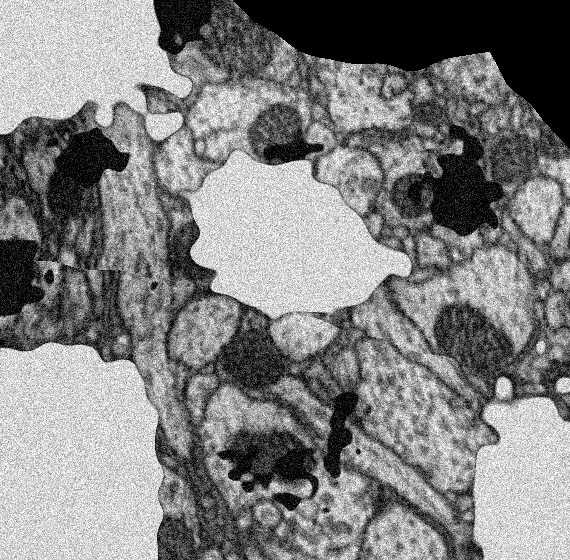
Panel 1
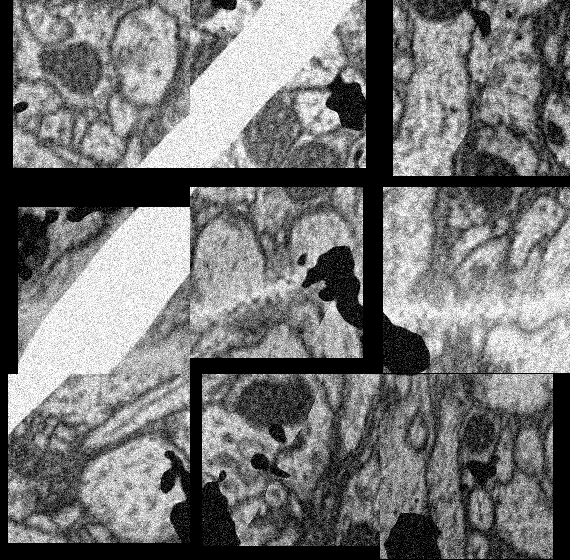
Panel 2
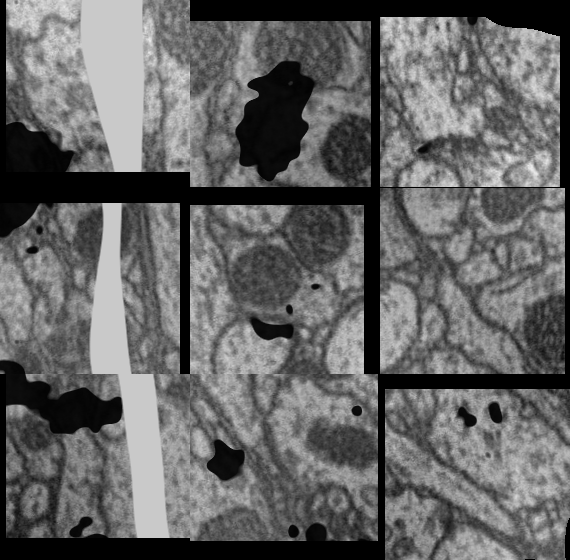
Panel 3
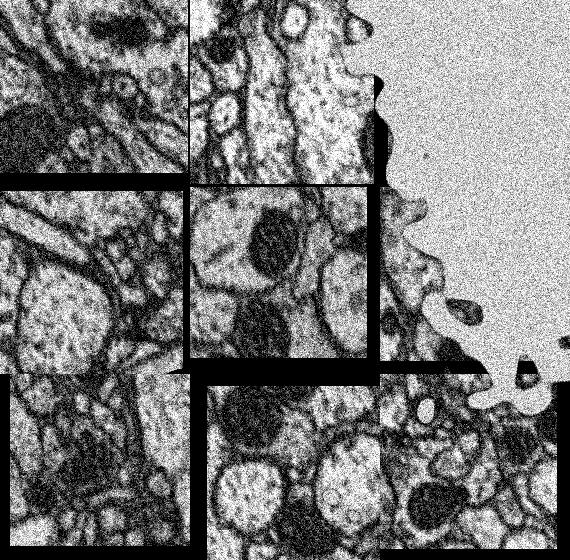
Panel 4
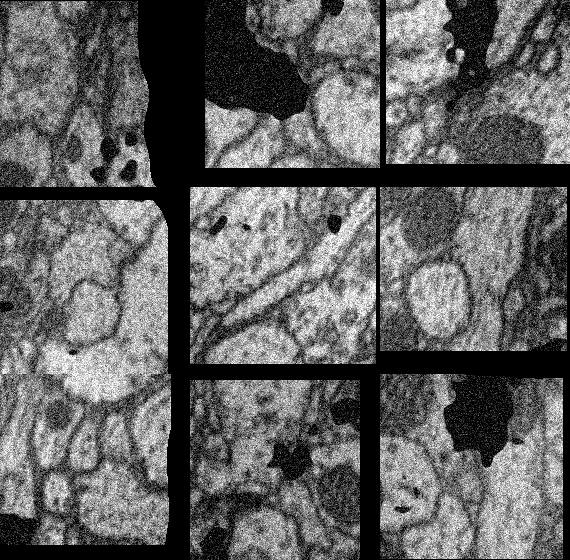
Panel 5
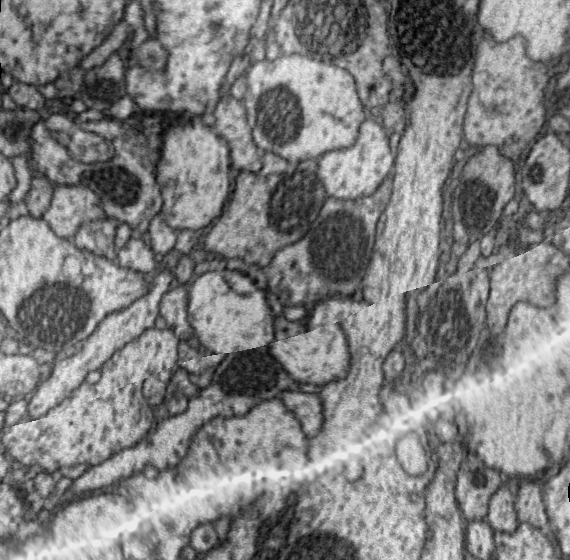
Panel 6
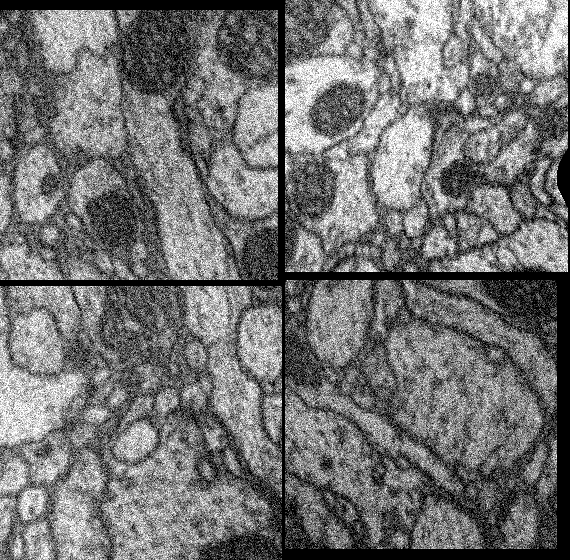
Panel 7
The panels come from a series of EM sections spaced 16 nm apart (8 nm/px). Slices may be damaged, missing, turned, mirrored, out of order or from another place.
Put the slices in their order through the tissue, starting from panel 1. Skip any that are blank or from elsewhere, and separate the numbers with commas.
1, 2, 3, 4, 5, 6, 7

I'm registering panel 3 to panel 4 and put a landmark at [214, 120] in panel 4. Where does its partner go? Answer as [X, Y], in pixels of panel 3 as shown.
[23, 505]

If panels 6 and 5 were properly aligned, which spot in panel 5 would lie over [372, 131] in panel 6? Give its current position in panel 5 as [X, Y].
[450, 503]

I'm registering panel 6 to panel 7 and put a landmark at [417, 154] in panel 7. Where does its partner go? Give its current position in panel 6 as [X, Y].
[176, 169]

